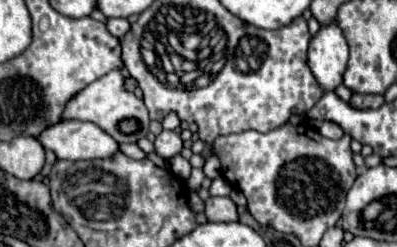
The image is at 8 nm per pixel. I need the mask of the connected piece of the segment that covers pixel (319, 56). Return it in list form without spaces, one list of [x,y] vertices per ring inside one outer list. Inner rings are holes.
[[[331,22],[319,28],[309,42],[309,68],[327,92],[341,84],[349,60],[349,46],[341,28]]]

